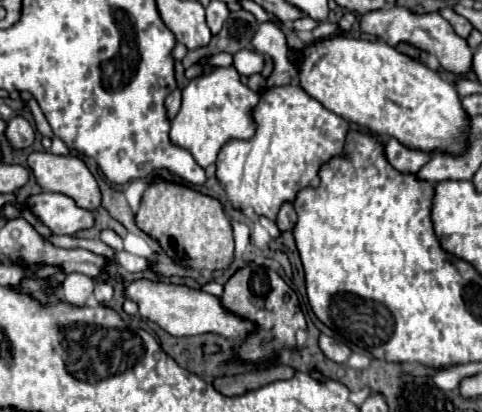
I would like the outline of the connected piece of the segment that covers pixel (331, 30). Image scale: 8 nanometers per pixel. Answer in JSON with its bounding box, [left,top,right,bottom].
[313,21,349,39]

